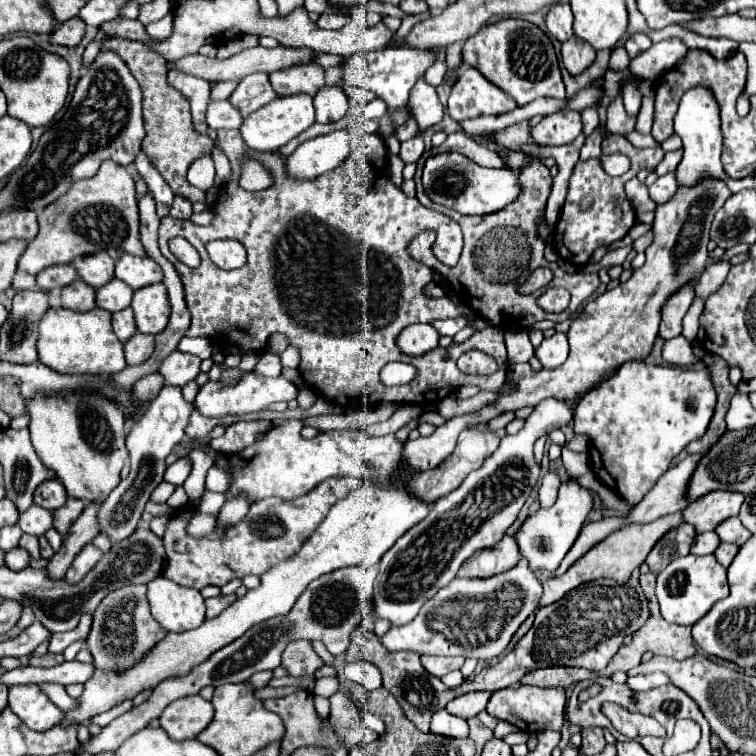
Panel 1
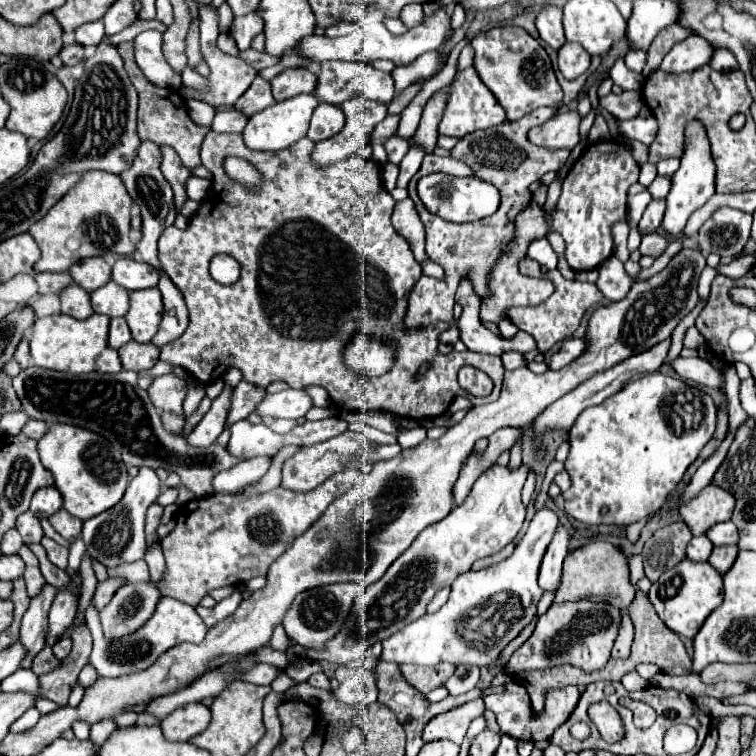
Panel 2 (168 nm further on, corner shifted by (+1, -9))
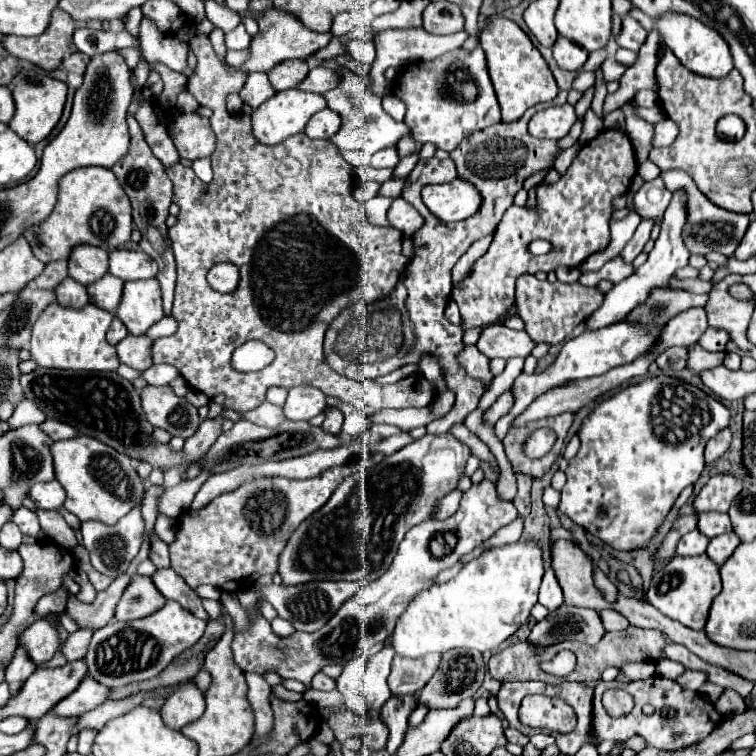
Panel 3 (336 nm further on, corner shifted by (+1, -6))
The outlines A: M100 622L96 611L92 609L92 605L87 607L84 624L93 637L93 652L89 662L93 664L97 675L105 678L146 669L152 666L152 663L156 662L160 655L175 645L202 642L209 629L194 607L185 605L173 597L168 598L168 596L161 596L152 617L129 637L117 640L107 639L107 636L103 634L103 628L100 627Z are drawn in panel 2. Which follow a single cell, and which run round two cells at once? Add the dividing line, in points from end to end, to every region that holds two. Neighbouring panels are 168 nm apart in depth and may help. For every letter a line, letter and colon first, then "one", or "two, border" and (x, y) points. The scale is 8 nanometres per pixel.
A: one

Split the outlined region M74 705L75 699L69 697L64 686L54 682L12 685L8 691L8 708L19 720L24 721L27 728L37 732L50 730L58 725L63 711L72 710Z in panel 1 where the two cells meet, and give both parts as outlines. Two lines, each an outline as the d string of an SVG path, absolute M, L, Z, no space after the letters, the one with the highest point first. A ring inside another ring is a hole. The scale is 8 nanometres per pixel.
M43 682L38 684L42 693L46 694L53 705L62 711L72 710L75 705L75 699L69 697L63 685L54 682Z
M37 683L9 687L8 708L24 721L27 728L37 732L52 729L63 715L63 711L41 692Z

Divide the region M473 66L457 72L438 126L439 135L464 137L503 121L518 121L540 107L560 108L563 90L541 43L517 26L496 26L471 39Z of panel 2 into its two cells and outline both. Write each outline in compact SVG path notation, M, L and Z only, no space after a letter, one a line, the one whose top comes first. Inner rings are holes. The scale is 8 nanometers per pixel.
M496 26L471 39L473 67L482 83L504 108L507 121L518 121L540 107L560 108L563 90L556 80L550 57L541 43L517 26Z
M472 66L457 72L451 83L451 94L449 94L447 107L438 126L439 135L461 138L474 131L500 125L503 121L507 121L504 108L488 87L482 83L476 69Z

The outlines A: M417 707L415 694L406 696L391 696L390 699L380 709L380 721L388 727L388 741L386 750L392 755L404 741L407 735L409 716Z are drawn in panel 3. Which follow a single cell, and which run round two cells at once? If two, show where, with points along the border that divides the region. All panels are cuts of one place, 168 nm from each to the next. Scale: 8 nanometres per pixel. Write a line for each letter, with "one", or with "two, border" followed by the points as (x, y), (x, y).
A: one

